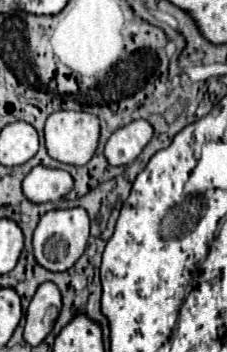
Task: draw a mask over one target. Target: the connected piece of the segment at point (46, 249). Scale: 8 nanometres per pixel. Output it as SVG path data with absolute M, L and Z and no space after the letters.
M82 207L48 211L40 219L40 223L34 231L34 257L36 257L36 261L46 271L52 271L52 273L68 271L80 259L80 255L86 249L88 229L90 229L90 219L88 219L88 213Z

